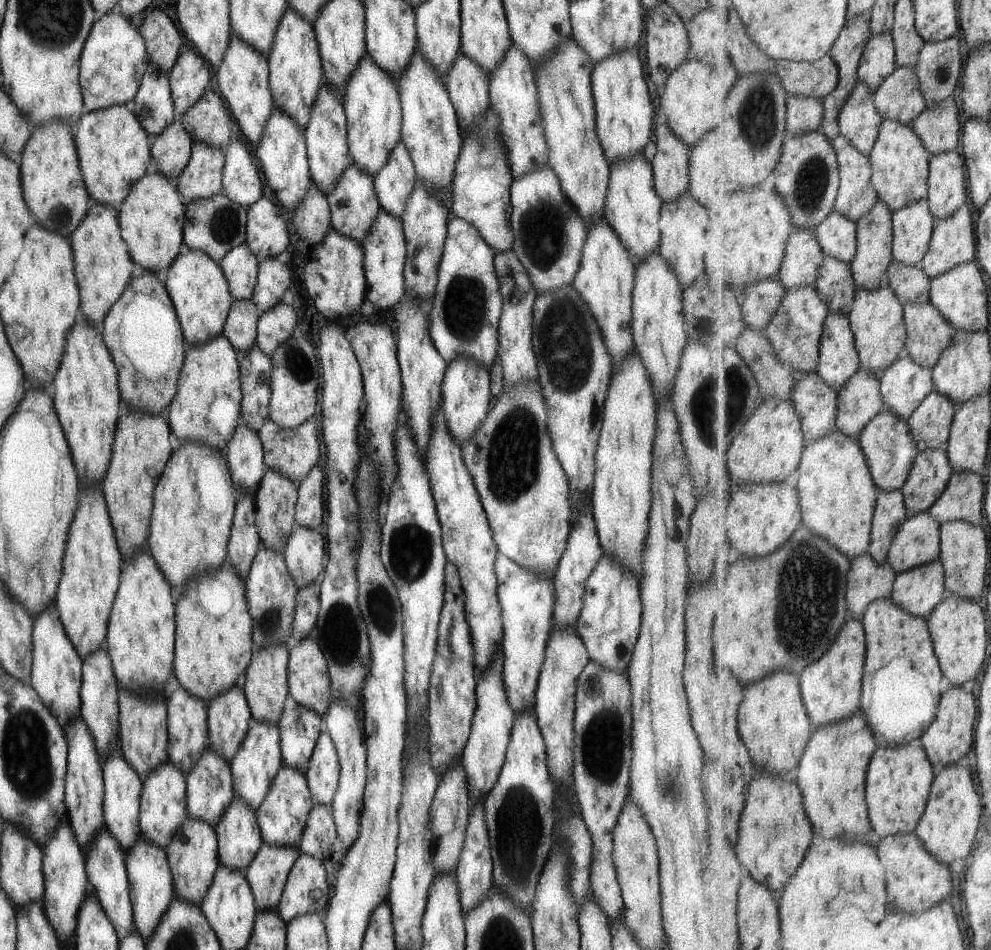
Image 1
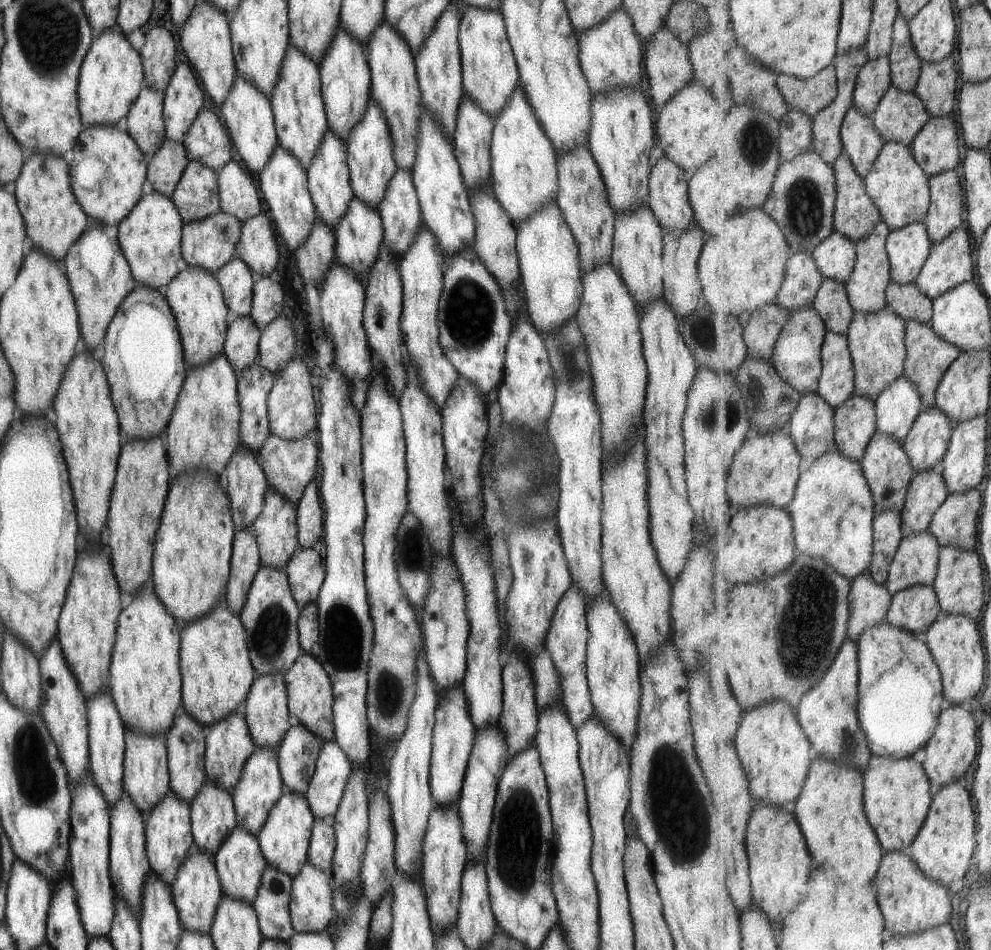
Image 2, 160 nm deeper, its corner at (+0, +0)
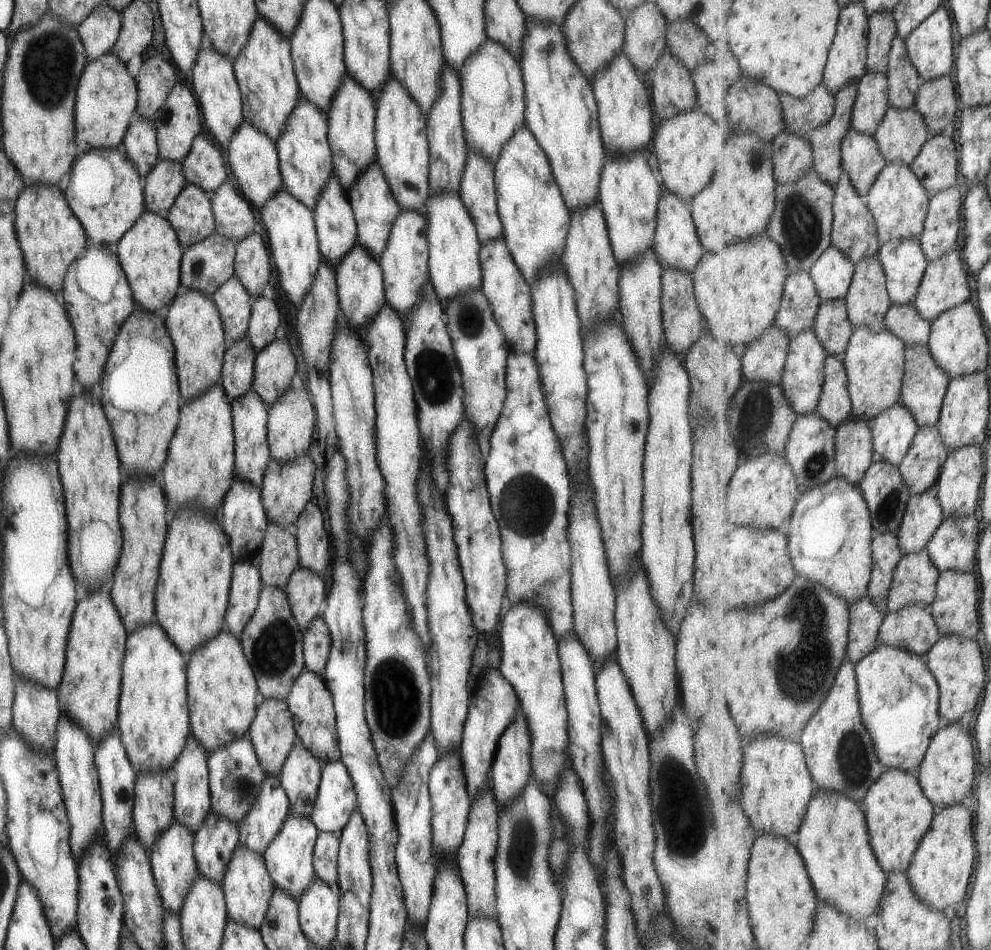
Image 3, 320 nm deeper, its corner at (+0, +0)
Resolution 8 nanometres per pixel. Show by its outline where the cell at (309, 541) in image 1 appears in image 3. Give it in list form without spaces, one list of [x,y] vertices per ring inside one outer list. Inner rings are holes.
[[[298,566],[290,574],[283,591],[291,614],[303,634],[310,622],[315,617],[321,616],[325,596],[323,577]]]

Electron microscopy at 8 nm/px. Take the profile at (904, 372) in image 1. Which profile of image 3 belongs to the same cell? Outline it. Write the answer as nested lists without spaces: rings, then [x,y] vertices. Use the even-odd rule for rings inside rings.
[[[899,402],[868,423],[874,434],[875,458],[900,467],[920,429],[911,411]]]

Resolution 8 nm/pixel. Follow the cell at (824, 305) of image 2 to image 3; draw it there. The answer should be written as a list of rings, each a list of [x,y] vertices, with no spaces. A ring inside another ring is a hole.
[[[846,299],[823,301],[815,322],[814,331],[826,347],[828,356],[843,357],[855,329],[848,315]]]

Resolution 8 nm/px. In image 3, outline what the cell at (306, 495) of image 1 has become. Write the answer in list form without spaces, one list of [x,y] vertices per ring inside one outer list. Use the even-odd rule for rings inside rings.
[[[310,500],[297,517],[295,528],[298,564],[313,574],[321,576],[331,566],[331,540],[323,526],[321,511]]]

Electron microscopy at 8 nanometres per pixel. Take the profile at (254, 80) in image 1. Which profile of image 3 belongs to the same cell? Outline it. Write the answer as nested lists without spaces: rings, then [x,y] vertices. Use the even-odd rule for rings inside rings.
[[[242,118],[224,151],[226,164],[237,180],[239,192],[250,202],[255,210],[261,209],[275,193],[280,191],[282,178],[276,146],[266,134],[251,126],[250,122]]]

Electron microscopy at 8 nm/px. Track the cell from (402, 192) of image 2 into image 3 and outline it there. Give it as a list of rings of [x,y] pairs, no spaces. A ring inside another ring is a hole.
[[[399,209],[397,214],[397,218],[392,222],[386,245],[378,264],[382,270],[385,303],[387,303],[387,306],[390,306],[400,318],[405,334],[405,326],[408,324],[408,314],[412,307],[417,305],[420,301],[420,293],[422,292],[423,285],[428,282],[428,242],[426,239],[428,226],[424,214],[419,214],[417,211],[401,211]]]

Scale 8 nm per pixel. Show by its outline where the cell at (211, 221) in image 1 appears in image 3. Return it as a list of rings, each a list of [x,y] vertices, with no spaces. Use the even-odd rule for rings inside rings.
[[[213,231],[202,241],[183,247],[179,278],[187,291],[213,294],[234,274],[234,241]]]

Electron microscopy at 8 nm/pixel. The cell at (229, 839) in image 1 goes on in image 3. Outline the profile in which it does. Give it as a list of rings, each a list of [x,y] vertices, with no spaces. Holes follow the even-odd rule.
[[[243,846],[235,847],[231,858],[225,864],[220,886],[226,904],[226,916],[231,918],[233,922],[241,922],[249,928],[258,930],[259,924],[263,920],[263,912],[267,910],[267,902],[269,902],[271,892],[275,887],[265,868],[262,856],[243,848]]]

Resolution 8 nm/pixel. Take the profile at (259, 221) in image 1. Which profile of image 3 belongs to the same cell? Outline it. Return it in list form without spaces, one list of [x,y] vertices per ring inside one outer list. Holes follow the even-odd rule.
[[[257,228],[245,238],[234,243],[233,270],[235,278],[251,298],[261,297],[268,293],[271,274],[270,252],[264,238]]]

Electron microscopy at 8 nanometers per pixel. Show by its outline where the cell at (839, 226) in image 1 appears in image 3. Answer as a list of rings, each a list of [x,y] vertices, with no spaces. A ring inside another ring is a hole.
[[[831,246],[809,273],[815,281],[822,302],[841,301],[850,293],[856,264],[837,247]]]

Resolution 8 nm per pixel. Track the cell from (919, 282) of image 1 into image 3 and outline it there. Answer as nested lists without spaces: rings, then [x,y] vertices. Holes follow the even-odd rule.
[[[892,305],[886,316],[886,329],[898,336],[906,346],[930,342],[932,323],[926,321],[913,305]]]

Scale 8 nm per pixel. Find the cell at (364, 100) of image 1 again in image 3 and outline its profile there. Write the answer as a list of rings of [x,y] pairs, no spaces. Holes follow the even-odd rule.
[[[373,161],[359,176],[354,185],[347,191],[350,207],[356,222],[356,244],[363,247],[376,261],[382,256],[383,249],[392,225],[397,218],[399,208],[387,181],[379,168],[378,161]]]

